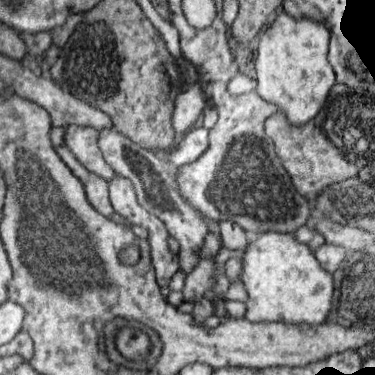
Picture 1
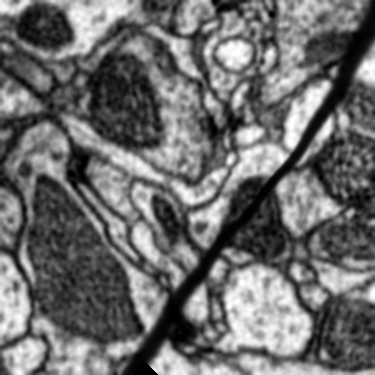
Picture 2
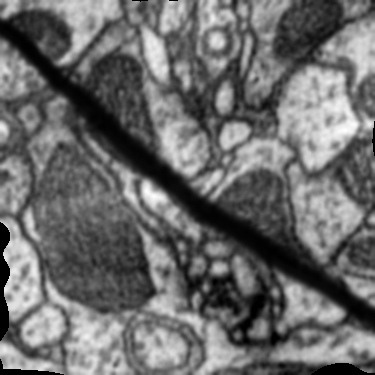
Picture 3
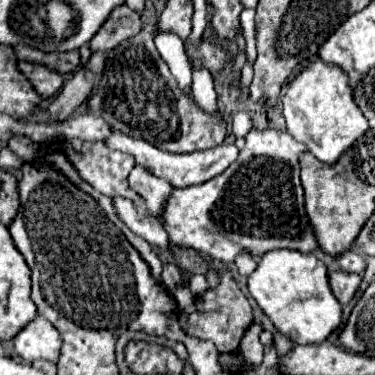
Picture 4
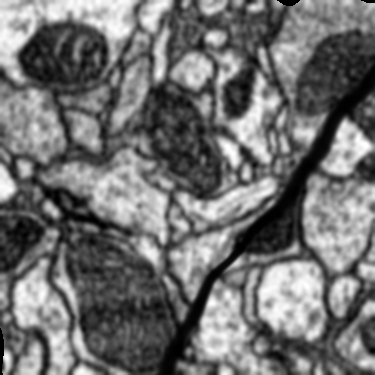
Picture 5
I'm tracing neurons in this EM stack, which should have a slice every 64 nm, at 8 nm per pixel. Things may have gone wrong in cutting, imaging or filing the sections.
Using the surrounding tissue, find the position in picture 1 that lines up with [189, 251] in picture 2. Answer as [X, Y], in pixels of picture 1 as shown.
[168, 206]

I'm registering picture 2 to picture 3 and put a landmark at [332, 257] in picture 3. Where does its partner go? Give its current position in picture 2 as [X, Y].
[308, 244]

